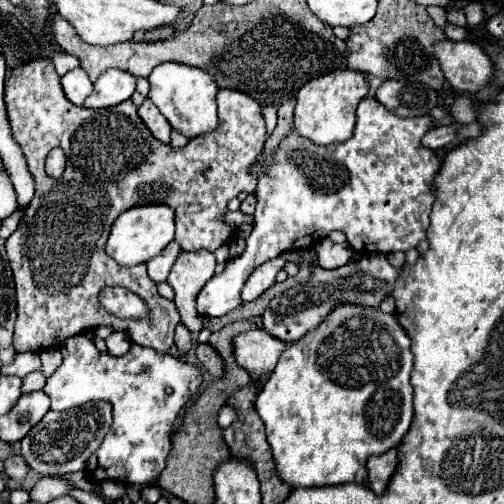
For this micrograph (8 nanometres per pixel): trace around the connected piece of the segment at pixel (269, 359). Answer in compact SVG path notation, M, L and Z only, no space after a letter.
M249 330L235 338L237 364L241 364L257 382L263 382L275 370L285 348L285 342L273 338L265 330Z

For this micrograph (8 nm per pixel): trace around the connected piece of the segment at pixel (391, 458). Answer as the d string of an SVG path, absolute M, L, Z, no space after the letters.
M399 448L389 450L387 454L381 454L377 458L369 458L367 470L369 470L369 486L377 496L383 496L389 480L397 472L399 466Z

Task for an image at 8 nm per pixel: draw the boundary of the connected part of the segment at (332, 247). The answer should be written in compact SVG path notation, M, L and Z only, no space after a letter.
M321 238L315 244L319 266L321 268L339 268L345 266L353 254L353 248L347 244L335 244L331 238Z

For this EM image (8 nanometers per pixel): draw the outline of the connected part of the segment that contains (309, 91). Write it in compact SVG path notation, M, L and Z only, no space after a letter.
M337 70L307 82L297 92L295 106L295 132L317 146L329 146L337 142L347 142L355 130L355 110L365 98L369 84L363 74L355 70Z

